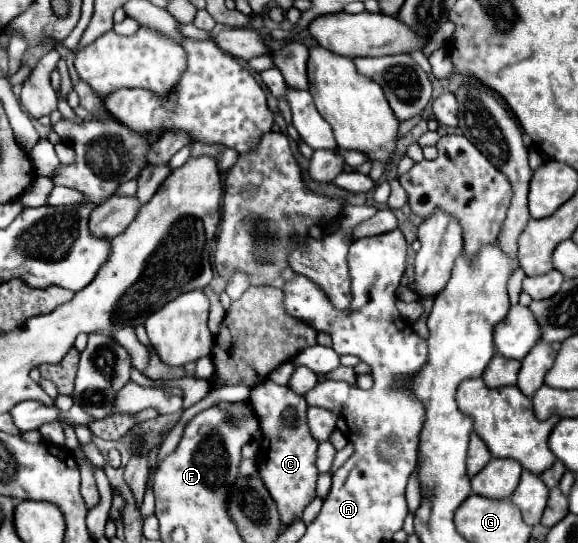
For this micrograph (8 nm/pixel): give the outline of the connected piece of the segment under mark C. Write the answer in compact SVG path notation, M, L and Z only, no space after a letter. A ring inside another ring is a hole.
M265 380L259 388L255 388L249 396L249 402L255 408L255 414L259 416L263 432L261 450L257 454L257 470L265 488L277 504L281 524L289 526L303 516L307 504L311 504L311 500L315 498L315 482L319 476L315 468L315 454L319 442L309 434L307 428L307 402L305 398L293 394L287 386L277 386L271 380ZM289 408L295 410L295 422L291 424L285 422L285 410Z

